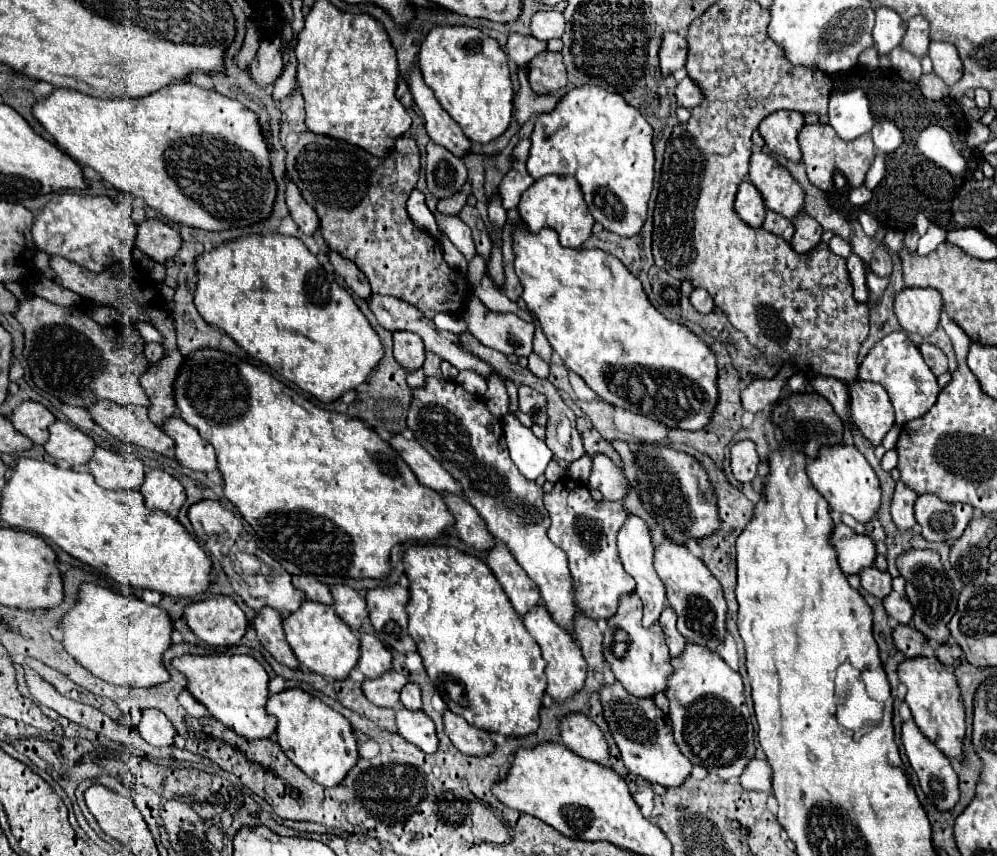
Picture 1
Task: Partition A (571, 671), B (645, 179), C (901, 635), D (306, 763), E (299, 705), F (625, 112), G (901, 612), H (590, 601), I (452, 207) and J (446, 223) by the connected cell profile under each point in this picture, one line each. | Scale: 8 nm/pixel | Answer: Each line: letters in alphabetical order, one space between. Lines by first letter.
A
B F
C
D E
G
H
I
J

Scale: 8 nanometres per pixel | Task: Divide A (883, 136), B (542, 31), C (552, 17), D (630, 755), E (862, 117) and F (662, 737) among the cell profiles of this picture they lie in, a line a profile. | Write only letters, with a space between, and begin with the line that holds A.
A
B C
D F
E

